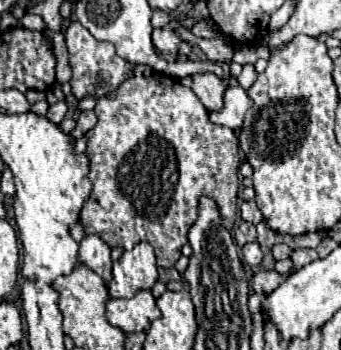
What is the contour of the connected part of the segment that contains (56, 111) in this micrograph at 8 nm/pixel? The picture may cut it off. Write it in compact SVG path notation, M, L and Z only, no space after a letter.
M60 100L60 102L56 102L56 104L52 104L52 106L48 108L46 118L50 118L54 124L60 124L62 118L66 116L66 112L68 112L68 106L66 106L64 100Z

